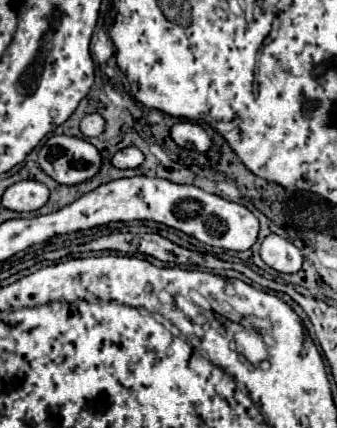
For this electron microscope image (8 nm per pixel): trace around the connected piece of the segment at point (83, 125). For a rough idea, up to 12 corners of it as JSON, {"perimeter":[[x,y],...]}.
{"perimeter":[[88,114],[80,122],[80,132],[88,138],[104,132],[104,118]]}

